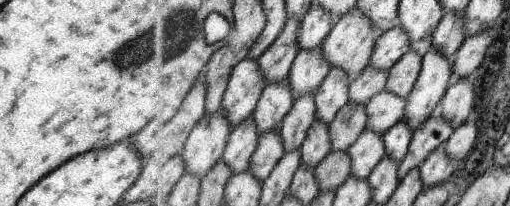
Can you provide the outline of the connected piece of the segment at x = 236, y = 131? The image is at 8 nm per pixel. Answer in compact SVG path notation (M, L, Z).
M252 116L232 128L223 161L232 167L236 175L251 170L251 160L258 148L259 137L256 121Z

